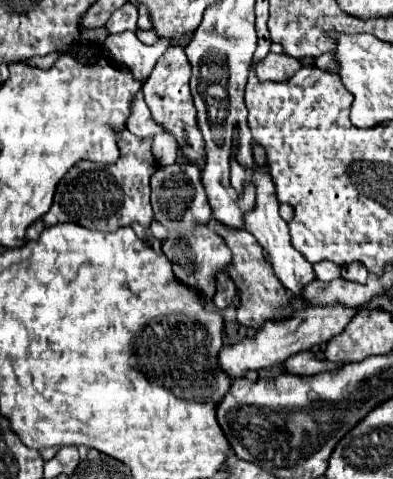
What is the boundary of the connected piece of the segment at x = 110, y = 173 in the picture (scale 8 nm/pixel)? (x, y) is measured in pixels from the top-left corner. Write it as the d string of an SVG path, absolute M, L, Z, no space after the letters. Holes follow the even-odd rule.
M125 129L123 137L119 137L119 161L115 161L115 165L95 165L93 161L79 161L79 165L73 165L57 185L49 213L31 225L27 237L35 239L49 225L73 221L85 229L97 231L117 231L121 227L131 227L141 239L145 239L145 229L153 219L149 205L149 179L159 169L151 151L151 143L151 137L141 139ZM101 189L113 191L103 193Z

